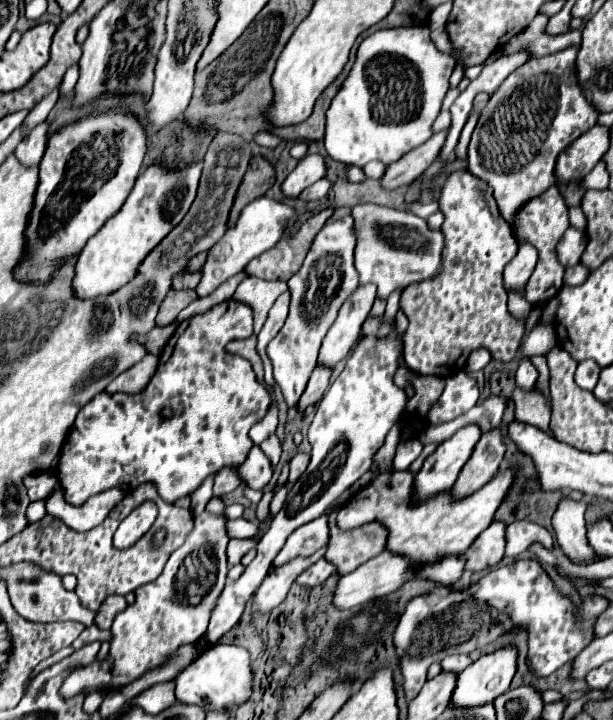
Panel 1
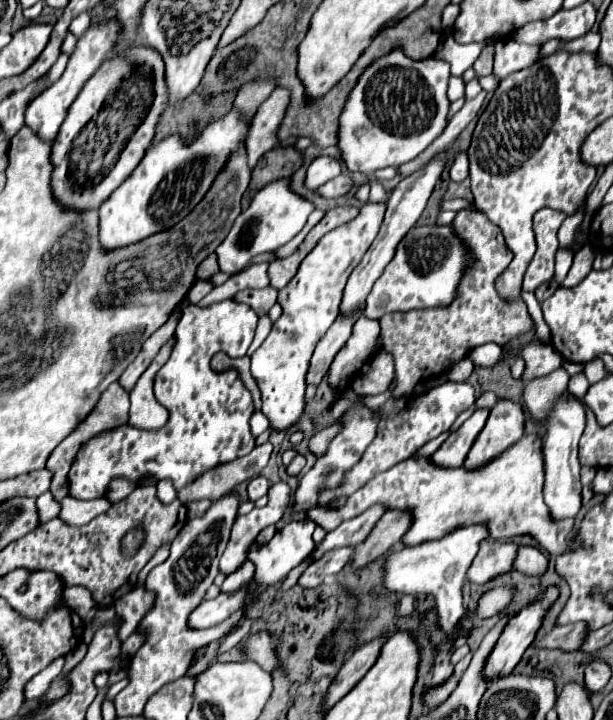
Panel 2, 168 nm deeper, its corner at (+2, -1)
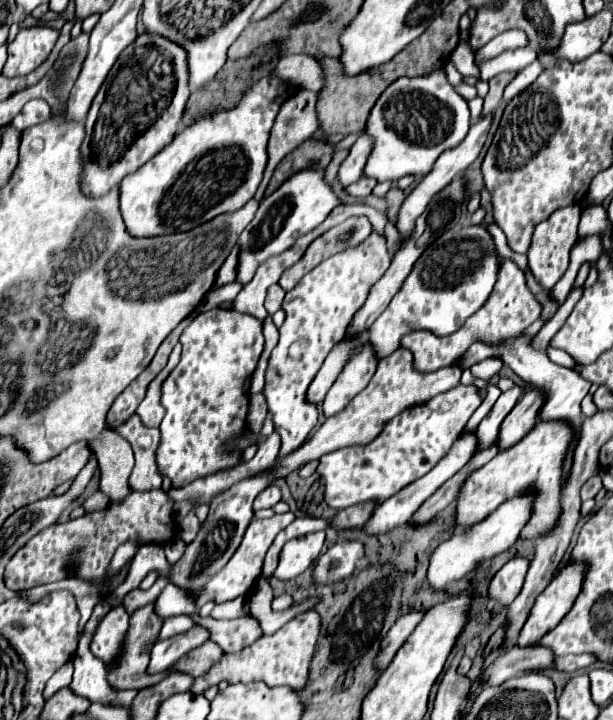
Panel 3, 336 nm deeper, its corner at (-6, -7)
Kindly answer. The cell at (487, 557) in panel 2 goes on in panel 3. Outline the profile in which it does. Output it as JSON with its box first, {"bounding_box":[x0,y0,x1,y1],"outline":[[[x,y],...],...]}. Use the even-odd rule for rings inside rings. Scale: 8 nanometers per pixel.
{"bounding_box":[489,557,529,607],"outline":[[[511,557],[491,579],[489,597],[499,601],[505,607],[511,605],[523,587],[527,567],[529,567],[529,561],[525,557]]]}

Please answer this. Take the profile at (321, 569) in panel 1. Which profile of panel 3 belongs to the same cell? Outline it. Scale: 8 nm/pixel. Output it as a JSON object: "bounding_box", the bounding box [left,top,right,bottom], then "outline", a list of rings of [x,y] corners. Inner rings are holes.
{"bounding_box":[313,541,363,585],"outline":[[[359,541],[335,543],[315,563],[313,571],[315,585],[331,585],[349,577],[355,571],[357,561],[361,557],[363,557],[363,545]]]}

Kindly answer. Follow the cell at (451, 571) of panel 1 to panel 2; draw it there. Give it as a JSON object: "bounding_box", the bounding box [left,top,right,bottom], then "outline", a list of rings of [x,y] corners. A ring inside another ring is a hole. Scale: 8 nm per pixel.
{"bounding_box":[385,523,489,687],"outline":[[[485,523],[455,529],[453,533],[437,539],[437,541],[425,541],[417,547],[405,547],[401,551],[395,551],[391,557],[387,557],[385,569],[385,587],[397,593],[431,593],[437,599],[437,615],[439,615],[439,625],[445,633],[445,643],[439,645],[437,659],[433,663],[433,677],[431,677],[431,687],[443,685],[451,675],[455,665],[451,663],[451,649],[455,645],[457,637],[457,625],[465,613],[463,603],[461,603],[461,587],[465,581],[465,573],[471,567],[481,541],[489,539],[489,529]]]}

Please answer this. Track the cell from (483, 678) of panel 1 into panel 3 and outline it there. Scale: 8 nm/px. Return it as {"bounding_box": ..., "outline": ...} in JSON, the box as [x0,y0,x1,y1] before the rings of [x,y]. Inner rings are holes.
{"bounding_box":[517,563,585,647],"outline":[[[567,563],[567,567],[555,575],[549,587],[537,597],[529,619],[521,629],[517,647],[529,647],[531,643],[535,645],[561,621],[561,617],[567,615],[581,591],[583,577],[585,565],[581,563]]]}

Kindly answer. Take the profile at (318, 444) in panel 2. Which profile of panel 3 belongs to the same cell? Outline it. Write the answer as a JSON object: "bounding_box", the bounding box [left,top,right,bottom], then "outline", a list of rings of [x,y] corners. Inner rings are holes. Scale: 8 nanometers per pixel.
{"bounding_box":[317,385,481,511],"outline":[[[457,385],[455,389],[437,395],[437,399],[407,407],[395,415],[371,443],[343,447],[323,455],[317,473],[325,481],[325,503],[335,511],[341,511],[369,499],[377,499],[379,503],[389,499],[399,489],[425,475],[425,471],[431,471],[439,459],[445,457],[479,405],[481,397],[477,395],[477,387]]]}

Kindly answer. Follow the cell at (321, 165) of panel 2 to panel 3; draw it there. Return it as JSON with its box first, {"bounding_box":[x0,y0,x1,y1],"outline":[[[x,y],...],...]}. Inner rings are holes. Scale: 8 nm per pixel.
{"bounding_box":[337,135,371,187],"outline":[[[361,135],[353,143],[347,159],[341,163],[341,167],[337,171],[337,179],[341,185],[347,187],[349,183],[355,183],[357,179],[361,179],[361,171],[363,171],[363,165],[365,165],[369,151],[371,151],[371,139],[367,135]]]}

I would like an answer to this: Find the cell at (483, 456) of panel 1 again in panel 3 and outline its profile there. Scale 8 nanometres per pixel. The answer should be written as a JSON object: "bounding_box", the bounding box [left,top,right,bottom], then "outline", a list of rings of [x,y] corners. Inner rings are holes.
{"bounding_box":[499,389,543,449],"outline":[[[537,389],[527,391],[513,411],[503,419],[501,431],[499,431],[499,449],[509,449],[517,445],[533,427],[535,427],[535,415],[539,407],[543,405],[543,397]]]}

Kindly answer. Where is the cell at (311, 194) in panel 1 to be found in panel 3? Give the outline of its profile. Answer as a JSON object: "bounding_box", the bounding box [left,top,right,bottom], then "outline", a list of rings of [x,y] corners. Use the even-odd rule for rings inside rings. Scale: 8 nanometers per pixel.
{"bounding_box":[345,177,375,197],"outline":[[[361,177],[357,183],[353,183],[353,185],[349,185],[349,187],[345,187],[345,191],[349,193],[349,195],[353,195],[353,197],[367,197],[369,193],[371,193],[371,189],[375,187],[375,179],[369,179],[369,177]]]}

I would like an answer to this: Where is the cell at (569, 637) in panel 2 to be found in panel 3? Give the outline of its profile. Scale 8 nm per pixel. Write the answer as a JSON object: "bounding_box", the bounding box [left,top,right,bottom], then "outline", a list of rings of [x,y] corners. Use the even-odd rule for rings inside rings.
{"bounding_box":[481,645,555,685],"outline":[[[533,645],[533,647],[513,647],[509,653],[497,657],[493,663],[489,663],[481,675],[481,681],[487,685],[499,685],[505,683],[507,679],[529,673],[529,671],[539,671],[553,667],[555,653],[545,647],[545,645]]]}

